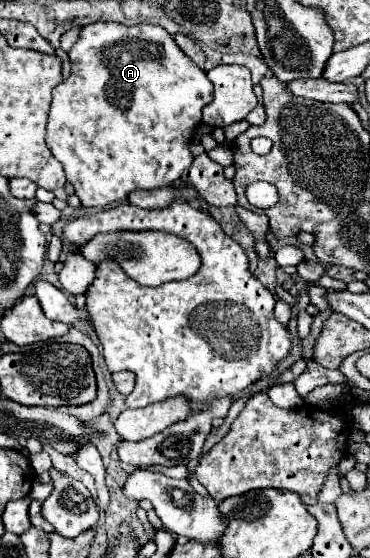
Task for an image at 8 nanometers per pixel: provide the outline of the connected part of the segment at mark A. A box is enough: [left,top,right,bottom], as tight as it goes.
[46,23,212,207]

